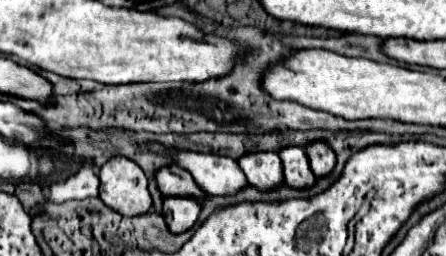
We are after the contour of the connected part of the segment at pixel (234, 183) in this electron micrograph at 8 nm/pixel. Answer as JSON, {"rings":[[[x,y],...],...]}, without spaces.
{"rings":[[[144,142],[142,148],[146,148],[152,154],[172,158],[174,164],[188,170],[196,184],[206,194],[234,194],[242,186],[246,186],[246,176],[238,168],[236,160],[228,156],[218,154],[196,154],[186,150],[172,150],[172,146],[164,146],[160,142]]]}

